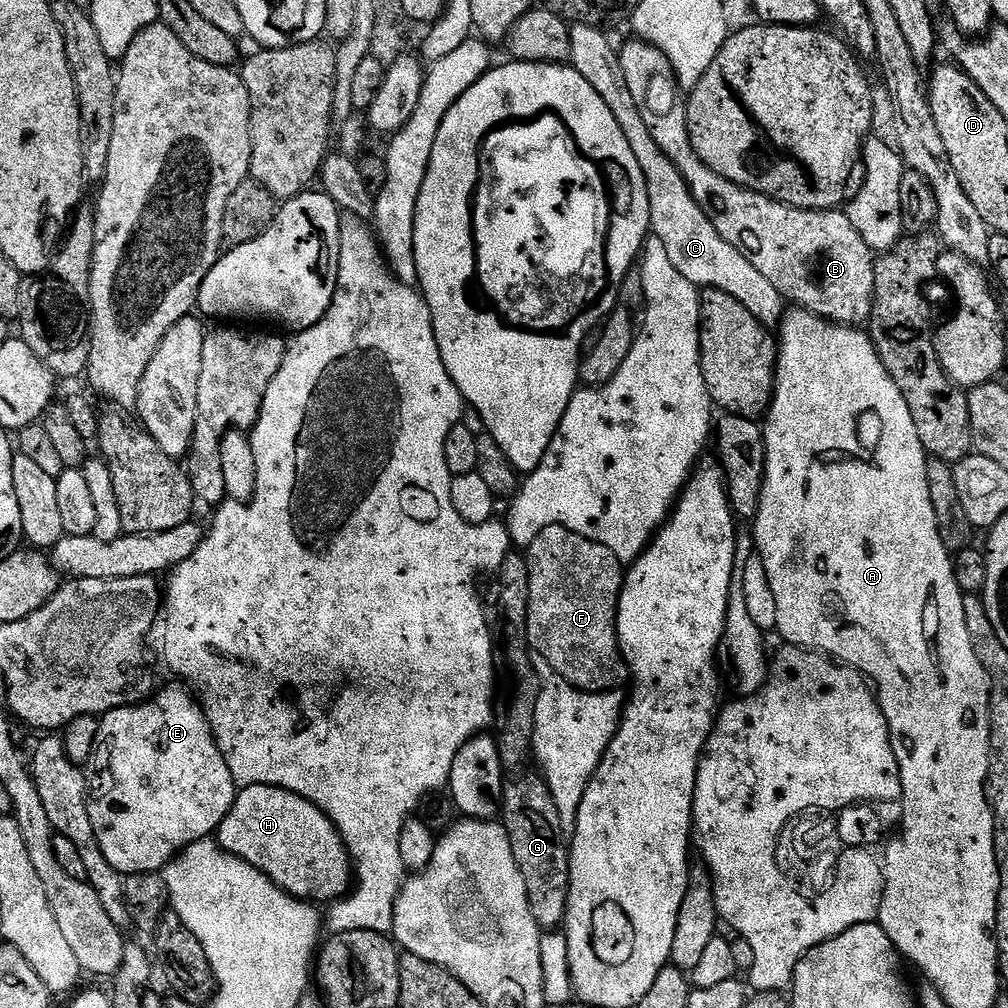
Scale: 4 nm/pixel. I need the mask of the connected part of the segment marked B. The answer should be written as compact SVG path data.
M632 38L625 48L619 49L622 62L622 74L626 74L626 86L630 86L630 94L634 94L634 102L638 102L638 110L642 120L650 130L654 142L674 162L674 166L682 174L694 202L710 218L714 230L730 246L734 246L765 278L780 291L789 305L802 308L805 312L813 312L815 316L834 324L843 326L860 326L872 315L872 298L876 291L876 260L872 249L862 242L862 234L854 230L850 218L843 211L807 212L804 208L792 208L789 204L781 204L749 188L737 188L734 182L714 174L698 158L688 133L688 105L685 93L676 78L676 71L670 66L670 60L653 44L645 40Z

